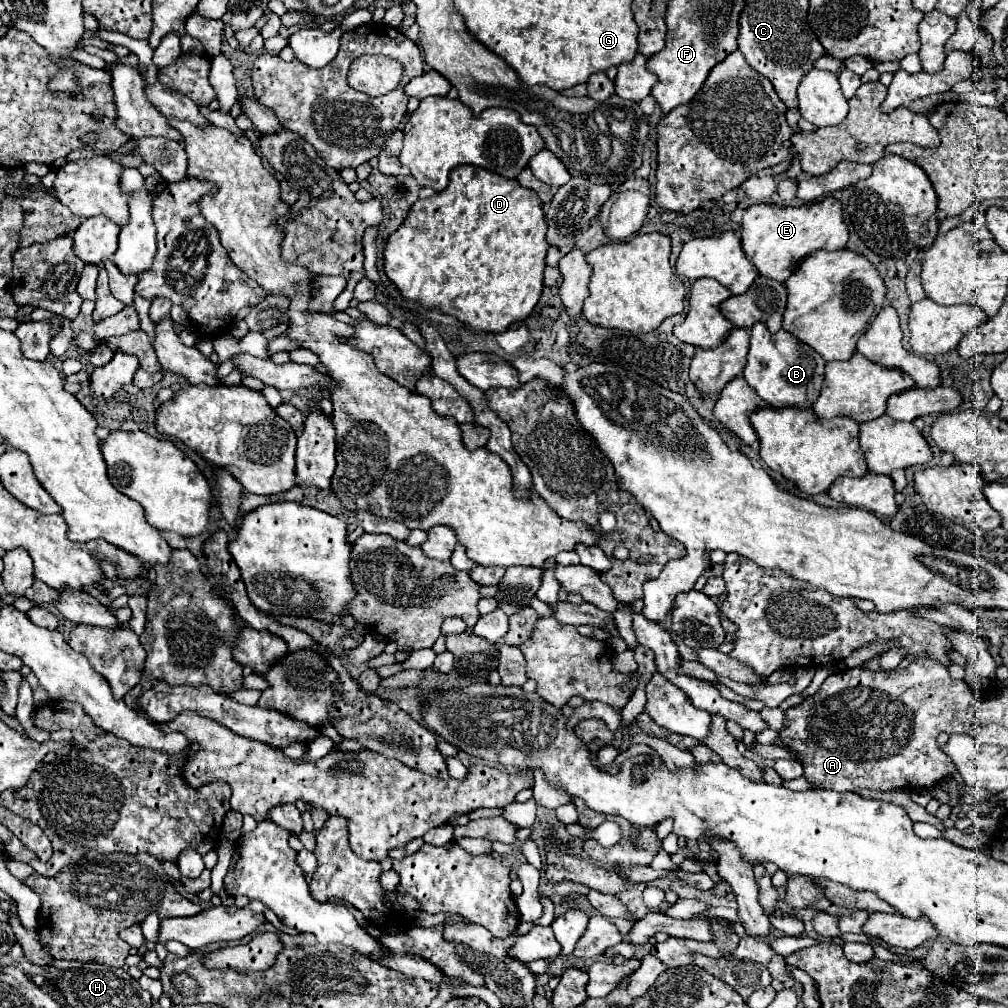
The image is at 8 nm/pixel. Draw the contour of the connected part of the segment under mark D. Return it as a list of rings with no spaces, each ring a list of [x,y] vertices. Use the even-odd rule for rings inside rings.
[[[457,166],[449,176],[449,186],[445,188],[445,192],[437,192],[427,200],[417,200],[413,204],[413,208],[409,210],[409,216],[405,218],[405,222],[389,236],[389,240],[385,244],[385,252],[383,252],[383,258],[385,258],[385,268],[383,270],[385,270],[387,278],[397,286],[397,290],[401,292],[401,296],[405,300],[413,300],[413,302],[417,302],[421,306],[427,306],[427,308],[439,308],[441,312],[457,318],[465,328],[469,328],[475,334],[479,334],[479,332],[499,334],[499,332],[505,332],[513,322],[525,320],[531,314],[531,310],[535,308],[535,304],[541,296],[545,252],[547,252],[547,246],[549,246],[547,240],[545,240],[545,234],[547,234],[547,222],[545,222],[545,214],[543,214],[541,200],[537,198],[537,194],[525,190],[523,186],[517,186],[515,180],[501,178],[501,176],[497,176],[493,172],[487,172],[483,168]]]

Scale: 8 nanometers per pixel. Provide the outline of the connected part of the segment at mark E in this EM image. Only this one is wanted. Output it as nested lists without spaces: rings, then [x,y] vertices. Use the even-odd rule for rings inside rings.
[[[835,198],[803,204],[797,208],[781,208],[777,204],[753,204],[745,210],[741,222],[741,246],[745,256],[755,264],[761,276],[785,282],[805,256],[817,250],[841,250],[849,240],[843,222],[841,204]]]

